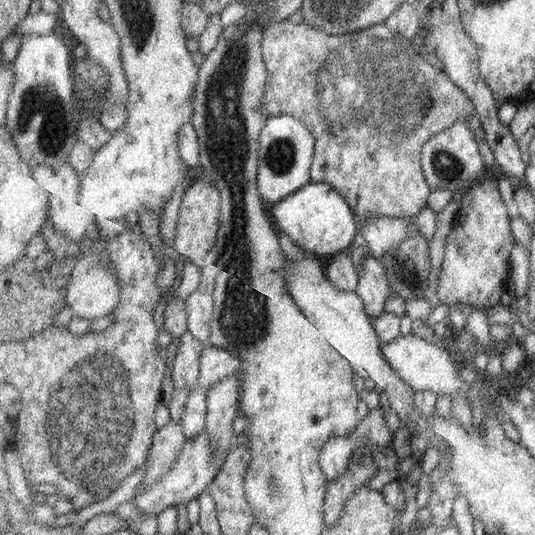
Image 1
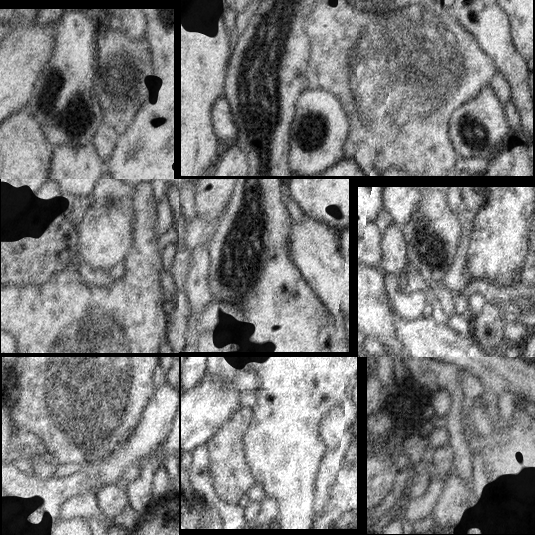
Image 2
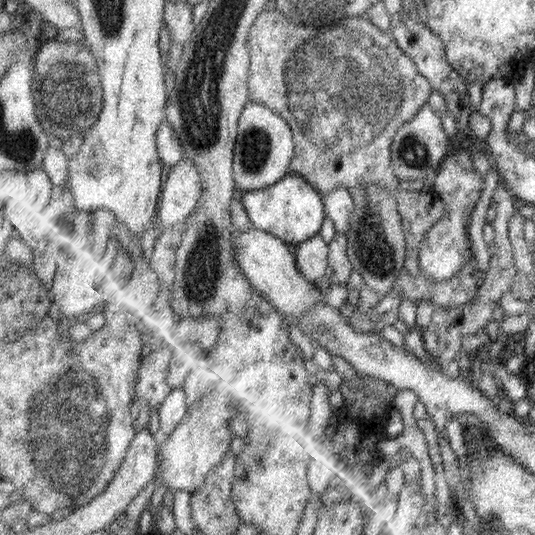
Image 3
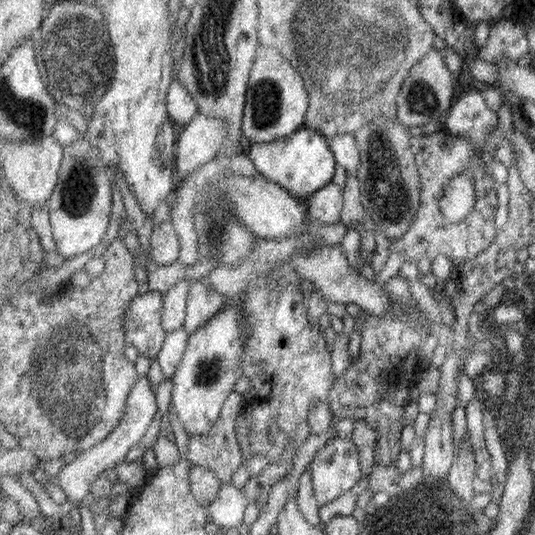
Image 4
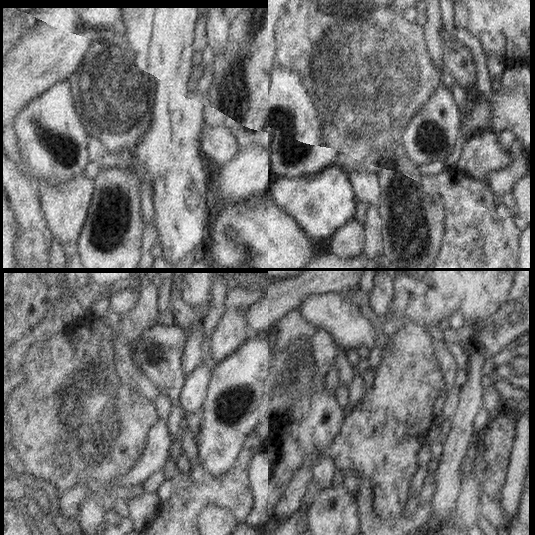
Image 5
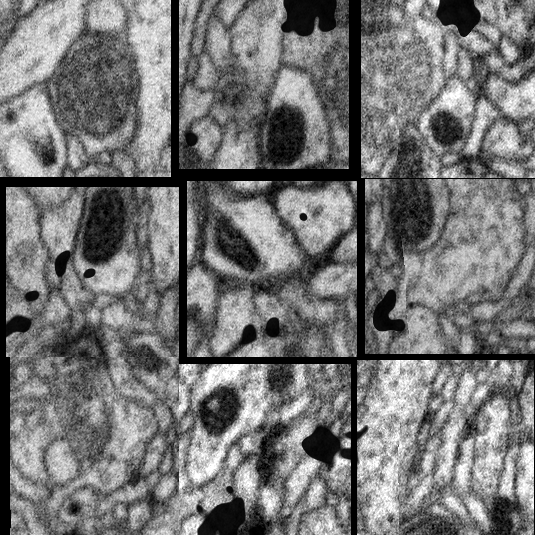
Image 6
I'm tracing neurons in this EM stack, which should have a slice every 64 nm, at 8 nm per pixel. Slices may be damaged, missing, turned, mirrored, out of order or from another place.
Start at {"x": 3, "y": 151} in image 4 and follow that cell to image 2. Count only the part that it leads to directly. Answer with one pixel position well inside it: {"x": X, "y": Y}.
{"x": 76, "y": 172}

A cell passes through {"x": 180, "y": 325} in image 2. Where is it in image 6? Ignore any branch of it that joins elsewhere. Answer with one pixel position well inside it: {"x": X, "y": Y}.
{"x": 155, "y": 357}

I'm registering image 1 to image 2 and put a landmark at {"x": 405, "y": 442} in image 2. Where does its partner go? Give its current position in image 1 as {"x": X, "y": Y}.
{"x": 398, "y": 487}

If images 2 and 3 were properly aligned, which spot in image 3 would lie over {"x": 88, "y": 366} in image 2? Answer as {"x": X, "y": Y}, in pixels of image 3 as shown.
{"x": 67, "y": 411}

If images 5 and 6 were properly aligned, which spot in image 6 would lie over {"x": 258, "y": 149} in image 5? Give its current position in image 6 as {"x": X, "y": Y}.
{"x": 238, "y": 139}

